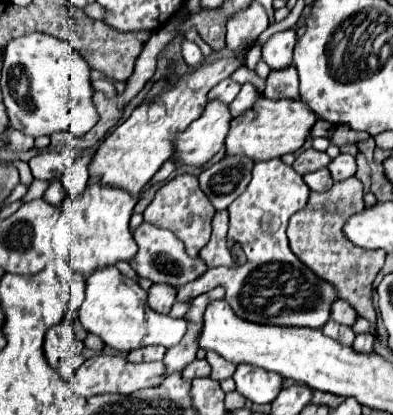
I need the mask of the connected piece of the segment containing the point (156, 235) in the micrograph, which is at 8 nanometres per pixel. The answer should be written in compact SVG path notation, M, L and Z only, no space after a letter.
M143 221L137 229L135 229L135 241L139 245L139 251L131 263L131 267L145 279L151 279L153 283L169 283L173 287L181 287L193 279L197 279L201 273L207 271L207 265L201 259L191 259L185 253L185 247L181 245L181 241L169 233L167 229L149 225L147 221Z

